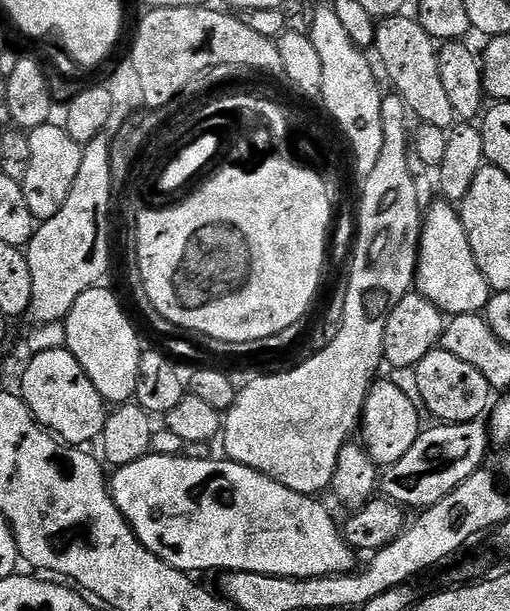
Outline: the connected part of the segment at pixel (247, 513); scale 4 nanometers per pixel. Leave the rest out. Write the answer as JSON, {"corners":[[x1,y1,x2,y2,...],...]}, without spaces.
{"corners":[[151,452,145,454,140,460,123,466,113,471,112,493,114,503,120,508,120,512,126,517,126,522,135,536,148,548,157,558,172,564,172,568,195,572,194,570,222,570,221,572,252,572,253,574,267,574,277,578,325,578,327,576,346,576,351,573,354,566,355,551,346,545,345,537,334,527,334,518,321,506,317,497,300,492,290,491,278,482,274,482,268,475,254,471,244,464,234,463,229,460,222,462,205,462,202,458,177,458,174,454,157,454]]}

